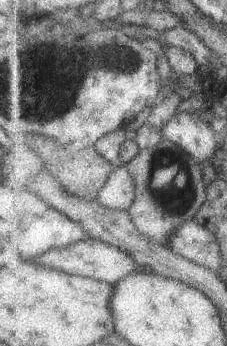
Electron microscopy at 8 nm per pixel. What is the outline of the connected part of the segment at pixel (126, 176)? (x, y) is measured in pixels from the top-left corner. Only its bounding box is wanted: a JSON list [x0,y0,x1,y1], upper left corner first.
[99,165,137,211]

